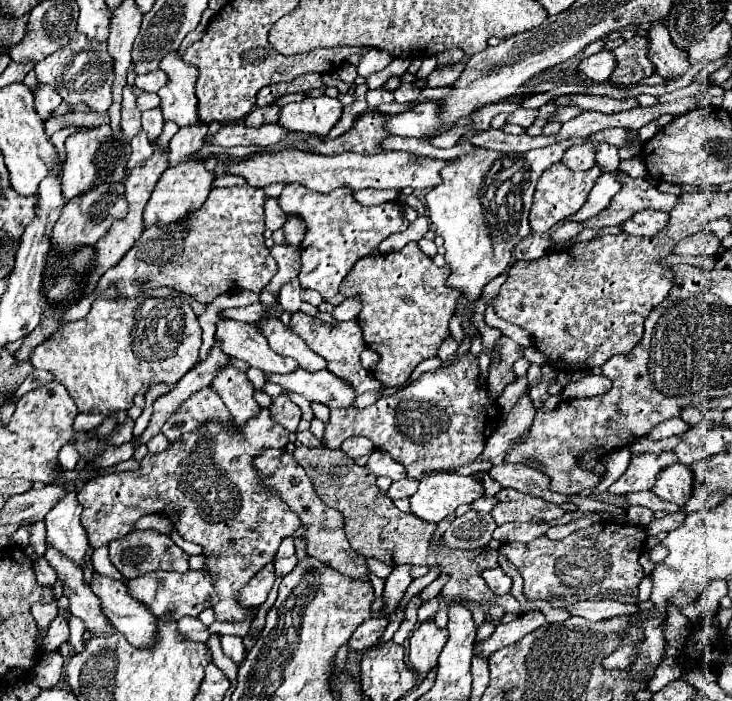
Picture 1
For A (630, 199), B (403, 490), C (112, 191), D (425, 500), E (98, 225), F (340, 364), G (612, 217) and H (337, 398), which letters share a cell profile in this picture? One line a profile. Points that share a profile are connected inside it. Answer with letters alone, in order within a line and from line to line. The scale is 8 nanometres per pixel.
A G
B
C E
D
F
H

